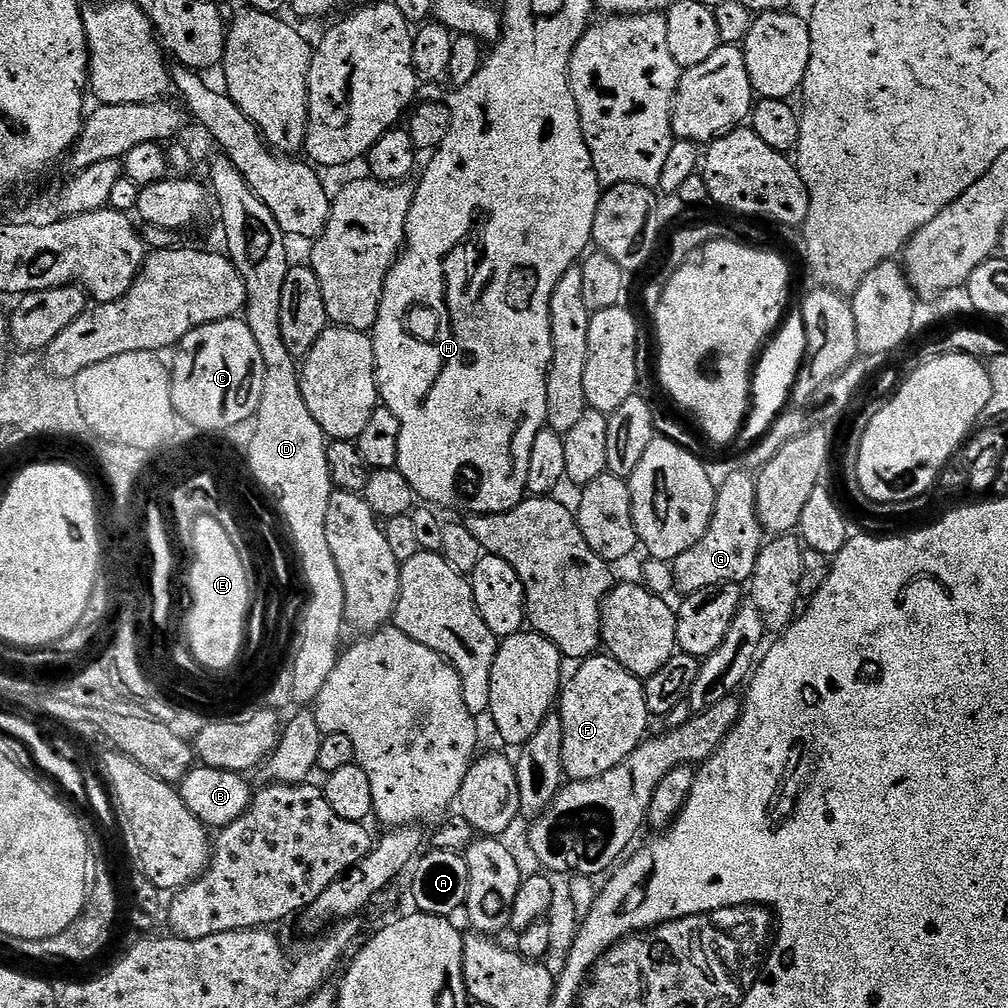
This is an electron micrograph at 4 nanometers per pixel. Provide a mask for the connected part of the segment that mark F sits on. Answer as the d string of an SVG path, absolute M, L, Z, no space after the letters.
M607 654L588 657L579 665L572 677L567 677L558 697L558 711L562 718L562 762L564 776L569 781L589 780L614 770L649 735L650 717L646 706L646 694L641 677L630 674Z

